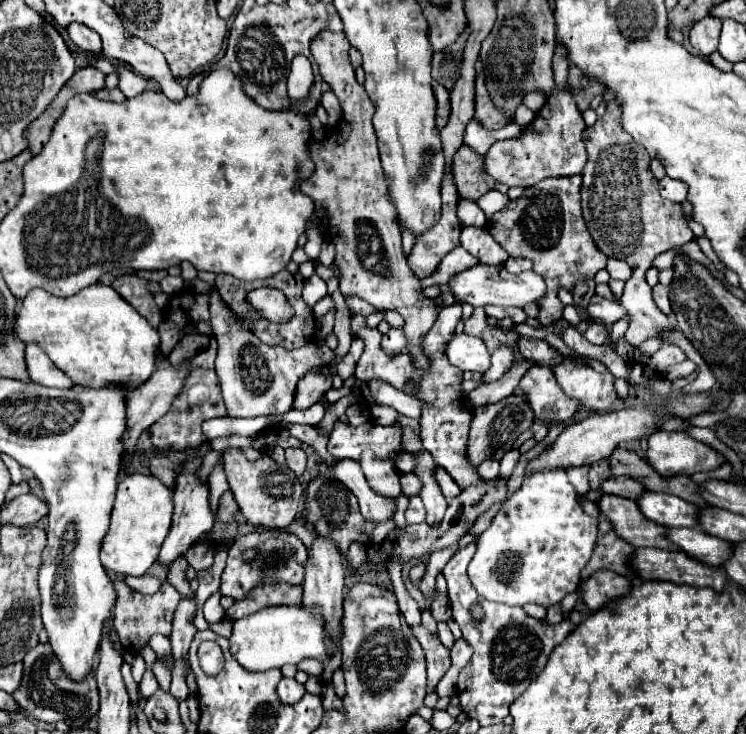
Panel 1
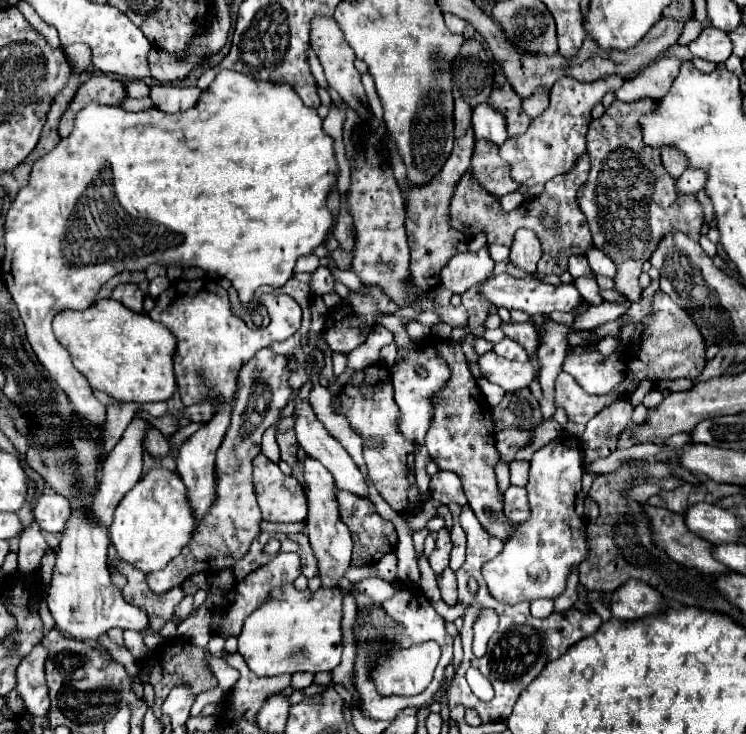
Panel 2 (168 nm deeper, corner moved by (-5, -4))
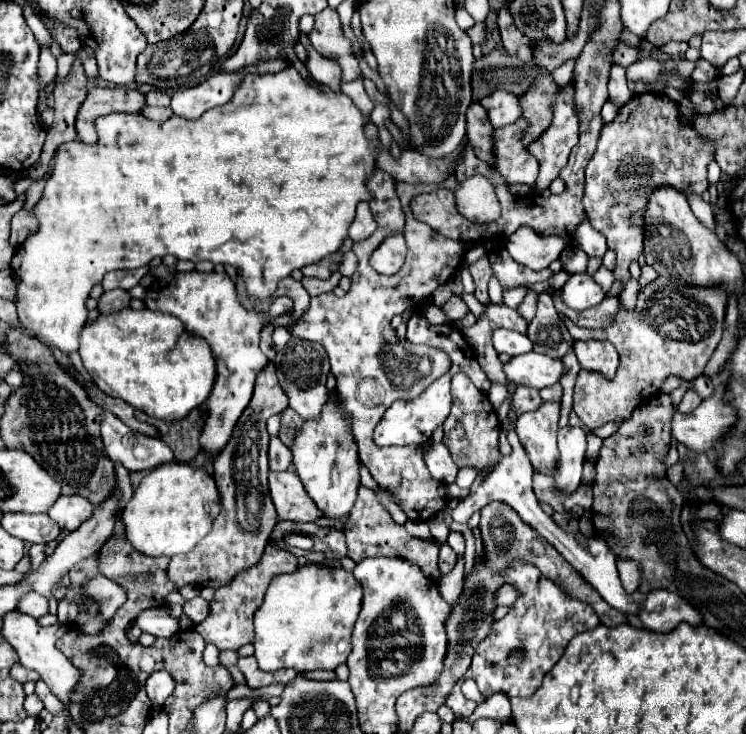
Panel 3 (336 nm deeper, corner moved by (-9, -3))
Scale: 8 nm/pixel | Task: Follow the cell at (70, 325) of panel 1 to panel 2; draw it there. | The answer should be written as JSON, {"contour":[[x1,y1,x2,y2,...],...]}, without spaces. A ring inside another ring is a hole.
{"contour":[[112,298,96,300,86,310,62,310,54,316,54,334,68,350,74,368,82,372,94,390,106,392,120,402,158,402,174,392,176,378,172,370,174,336,168,328,146,314,130,312]]}

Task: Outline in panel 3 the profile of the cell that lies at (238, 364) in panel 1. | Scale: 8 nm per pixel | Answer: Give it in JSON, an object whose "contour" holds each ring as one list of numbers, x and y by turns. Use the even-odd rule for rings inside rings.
{"contour":[[268,363,256,379,254,397,248,409,238,419,228,445,214,459,214,479,222,495,222,511,214,521,212,531,202,539,194,551,186,555,174,555,166,575,176,587,194,585,194,587,212,587,218,589,222,583,228,583,238,571,252,567,262,557,264,547,268,545,270,533,278,523,274,503,268,491,268,431,266,421,274,413,282,413,288,407,288,397,278,383,274,365]]}

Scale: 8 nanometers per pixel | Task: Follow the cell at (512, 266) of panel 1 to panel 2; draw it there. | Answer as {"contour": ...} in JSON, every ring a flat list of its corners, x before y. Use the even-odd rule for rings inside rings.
{"contour":[[518,230,514,236,514,244,510,248,510,260,516,268,534,274,536,272,536,264,542,256,542,248,538,242,538,236,530,230]]}

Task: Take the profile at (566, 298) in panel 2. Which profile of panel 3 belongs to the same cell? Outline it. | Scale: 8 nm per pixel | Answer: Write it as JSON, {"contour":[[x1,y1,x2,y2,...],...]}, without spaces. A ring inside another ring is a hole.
{"contour":[[578,273,570,275,566,285,562,287,562,299,568,307,572,309,588,309,598,305,606,295,602,287,588,275,588,273]]}

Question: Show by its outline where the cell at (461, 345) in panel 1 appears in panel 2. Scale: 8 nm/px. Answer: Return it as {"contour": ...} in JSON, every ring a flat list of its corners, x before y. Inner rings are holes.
{"contour":[[494,350,478,356,476,364,486,380,490,380,492,384,498,384,504,390,526,388,534,380,534,372,528,362,514,364,514,362,498,356]]}

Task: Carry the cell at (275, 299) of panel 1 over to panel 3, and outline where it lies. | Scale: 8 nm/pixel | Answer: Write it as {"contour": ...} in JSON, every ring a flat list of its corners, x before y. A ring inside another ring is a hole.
{"contour":[[190,271,190,273,172,273,166,279,154,281,146,289,144,305,146,309,152,309,152,311,176,315,186,327,190,327,192,333,204,337,212,347,216,367,218,367,218,377,216,377,212,395,206,401,210,415,206,419,200,445,204,447,204,451,214,455,228,443,234,423,238,421,238,417,242,415,242,411,248,407,252,399,256,375,268,363,266,355,258,347,260,331,266,325,266,317,272,319,274,315,284,315,292,307,292,303,286,297,276,297,268,311,244,309,236,297,236,285,226,275,226,271,222,273]]}

